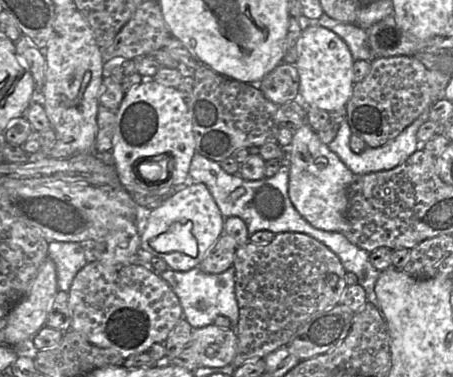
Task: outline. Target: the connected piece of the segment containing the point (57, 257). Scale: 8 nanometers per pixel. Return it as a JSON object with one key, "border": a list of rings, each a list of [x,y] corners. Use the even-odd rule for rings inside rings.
{"border":[[[49,242],[48,257],[56,266],[58,290],[68,292],[76,274],[87,264],[82,243]]]}

